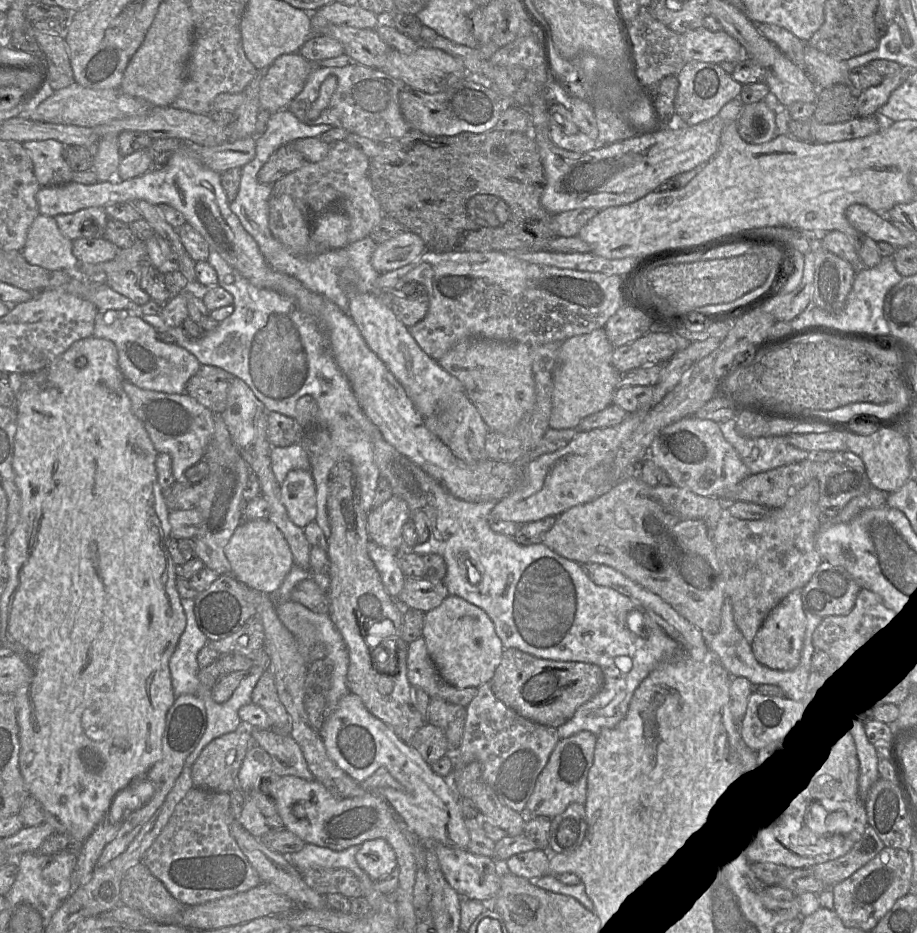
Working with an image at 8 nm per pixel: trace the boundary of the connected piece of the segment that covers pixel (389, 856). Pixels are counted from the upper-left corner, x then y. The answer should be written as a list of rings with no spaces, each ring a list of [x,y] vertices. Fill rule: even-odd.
[[[383,838],[364,841],[355,855],[355,860],[373,881],[389,875],[397,867],[396,854]]]

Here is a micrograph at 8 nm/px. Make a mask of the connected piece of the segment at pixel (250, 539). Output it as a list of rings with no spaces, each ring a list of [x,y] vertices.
[[[269,519],[243,520],[224,547],[224,553],[231,565],[231,575],[248,587],[267,594],[278,590],[294,565],[286,538]]]

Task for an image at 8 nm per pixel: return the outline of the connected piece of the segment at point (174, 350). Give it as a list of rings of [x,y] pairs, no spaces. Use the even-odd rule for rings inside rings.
[[[125,310],[98,312],[93,336],[113,342],[118,352],[118,364],[124,378],[144,390],[181,394],[189,379],[201,364],[197,358],[178,344],[167,344],[157,338],[158,331],[142,318]]]

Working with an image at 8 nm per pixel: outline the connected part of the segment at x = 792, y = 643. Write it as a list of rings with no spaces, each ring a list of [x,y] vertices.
[[[802,589],[791,591],[771,610],[757,631],[751,646],[756,660],[775,670],[792,670],[800,661],[807,617],[802,606]]]

